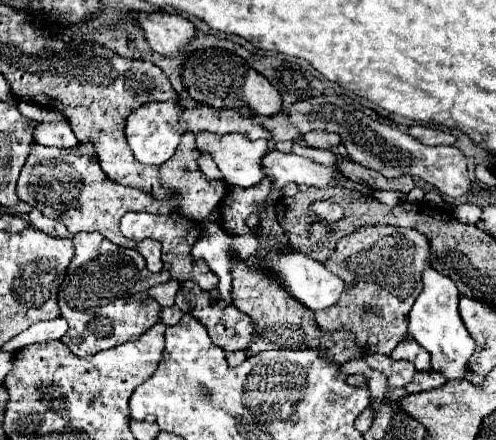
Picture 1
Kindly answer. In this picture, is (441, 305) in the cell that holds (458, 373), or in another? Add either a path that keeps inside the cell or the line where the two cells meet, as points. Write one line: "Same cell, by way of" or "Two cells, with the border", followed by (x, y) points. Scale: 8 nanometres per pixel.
Same cell, by way of (459, 365)

